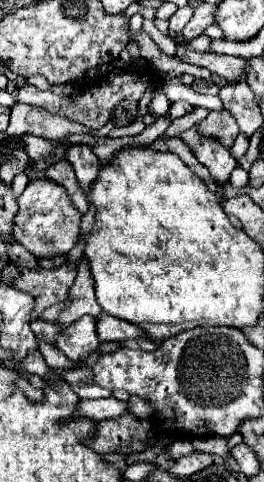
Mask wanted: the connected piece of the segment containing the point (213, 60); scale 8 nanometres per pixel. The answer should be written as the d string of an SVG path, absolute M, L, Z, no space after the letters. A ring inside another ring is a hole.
M174 34L172 40L176 42L176 58L188 64L196 64L202 68L208 68L212 74L224 76L228 82L238 82L244 74L246 60L216 52L196 52L188 48L188 40L184 40L180 34Z

